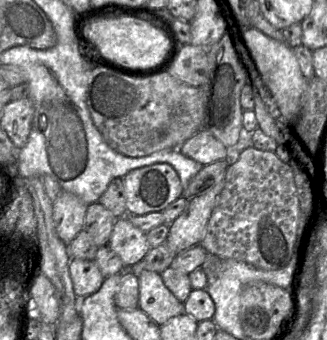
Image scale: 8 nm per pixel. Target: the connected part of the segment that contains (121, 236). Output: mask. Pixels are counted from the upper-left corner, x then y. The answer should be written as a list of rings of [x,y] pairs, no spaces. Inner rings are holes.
[[[126,216],[116,218],[108,247],[121,259],[124,269],[131,269],[151,249],[146,233],[135,227]]]

